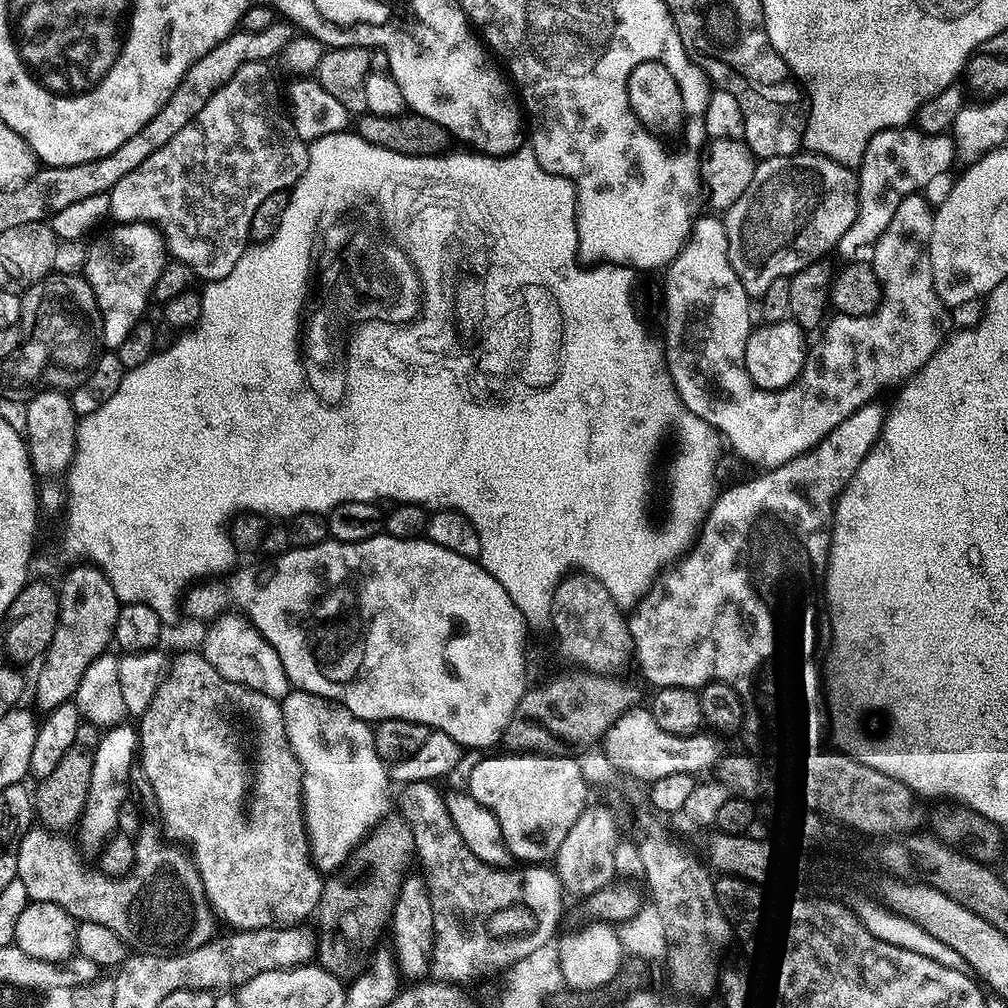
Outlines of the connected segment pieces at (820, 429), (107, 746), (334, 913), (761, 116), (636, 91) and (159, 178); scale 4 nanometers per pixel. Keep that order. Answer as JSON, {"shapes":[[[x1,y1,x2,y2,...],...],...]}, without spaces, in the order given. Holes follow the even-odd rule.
{"shapes":[[[920,194,907,196,898,202,898,210,894,210,890,226,886,226,886,230,876,240,870,263,883,287,883,299,876,311,868,316,836,314,832,321,829,319,823,325,824,337,807,349,804,365,808,367,808,384,793,381,784,389,776,391,748,388,748,384,744,384,744,388,736,388,736,384,724,384,724,392,720,392,720,388,712,388,712,392,708,392,708,396,716,396,716,400,712,400,712,404,704,404,705,422,714,426,726,441,727,447,729,444,746,463,757,464,757,469,767,470,782,466,803,452,809,452,815,444,822,442,822,438,826,438,826,434,830,434,830,430,834,430,834,426,838,426,838,422,846,422,854,410,873,403,883,388,895,389,901,382,911,380,944,343,949,331,950,312,935,292,932,281,928,235,934,230,934,208,922,197],[732,392,740,392,740,396,736,396,736,404,740,404,740,408,732,408]],[[125,722,107,729,98,742,98,750,94,754,94,770,90,774,84,809,78,821,78,844,81,849,84,847,100,850,117,831,118,810,129,799,131,768,138,756,138,732,130,724]],[[389,814,373,826,348,861,324,880,324,889,314,913,321,968,345,982,351,982,367,968,370,953,389,927,395,899,409,875,408,863,413,863,415,851,408,823,399,814]],[[701,52,691,53,691,57,717,89,728,91,740,105,742,118,745,119,743,141,748,145,753,156,760,160,769,160,794,156,801,151,804,133,800,131,800,112,784,112,784,108,776,108,776,104,768,104,768,100,760,100,760,96,756,96,756,92,752,92,752,88,749,88,749,82,744,83,743,74,736,74,734,70,730,70,730,66,726,66,724,60,704,56]],[[640,64,632,76,630,76,630,100,634,102,634,108,638,110,640,118,648,124,648,134,668,134,668,160,688,160,688,158,702,158,702,153,706,148,706,135,704,129,704,115,698,110,698,106,684,106,682,104,682,96,684,96,684,86,678,88,674,86,674,78,670,76,670,72,662,66,662,64]],[[262,61,250,62,242,66,240,70,224,86,214,94,206,106,184,129,179,130,170,142,166,142,161,149,155,150,150,154,140,166,130,170,124,178,111,188,109,206,111,208,110,216,113,221,123,222,125,224,150,224,160,232,164,239,164,246,167,255,173,260,180,260,192,271,193,277,201,281,221,280,234,270,234,262,242,258,245,248,249,247,250,237,248,231,254,218,254,210,258,210,258,205,270,194,275,192,288,192,296,187,296,183,302,178,302,174,308,165,308,144,298,136,295,128,289,119,289,113,285,105,280,105,280,88,276,85,276,76,268,69,269,65]]]}

